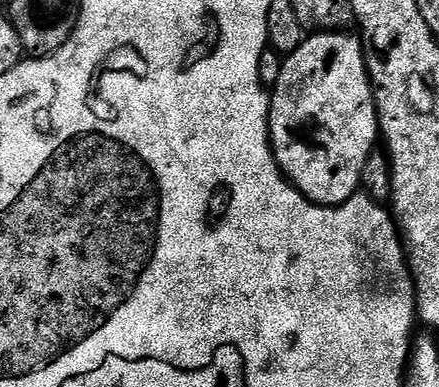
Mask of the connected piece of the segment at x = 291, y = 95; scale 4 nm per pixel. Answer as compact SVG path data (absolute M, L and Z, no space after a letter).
M315 31L304 36L297 51L283 57L281 79L270 90L271 150L284 177L317 205L343 205L360 192L367 156L376 152L380 140L375 89L367 74L367 55L362 40L351 31Z

